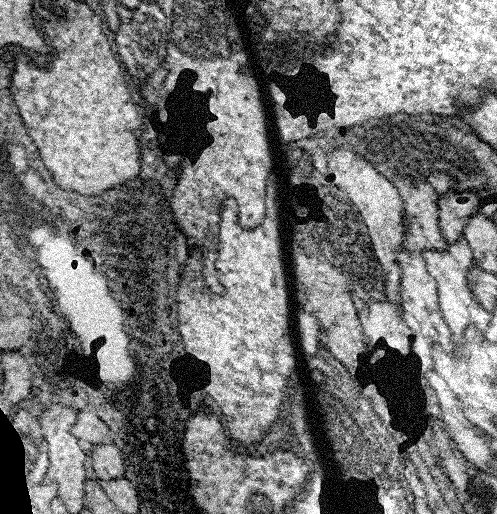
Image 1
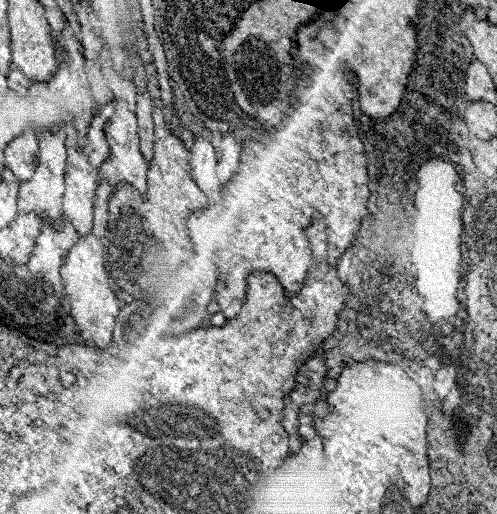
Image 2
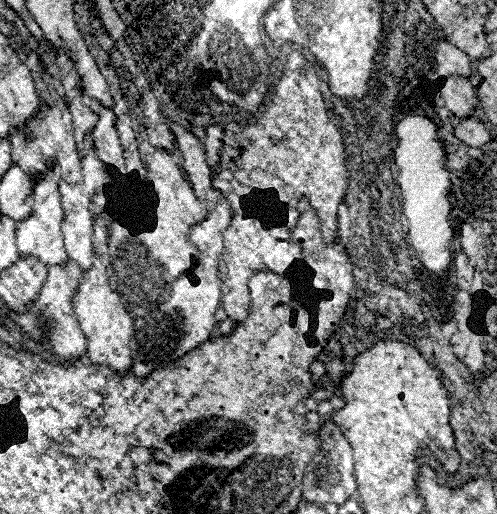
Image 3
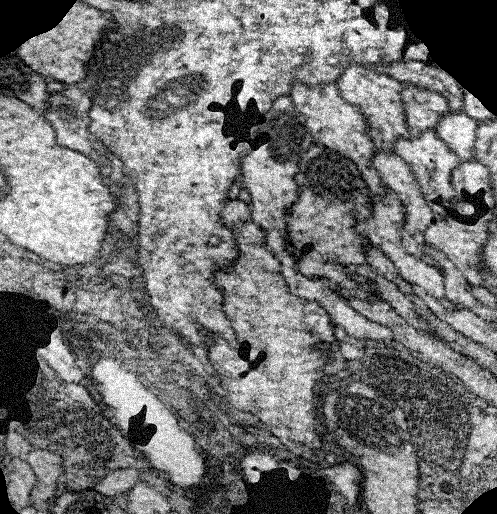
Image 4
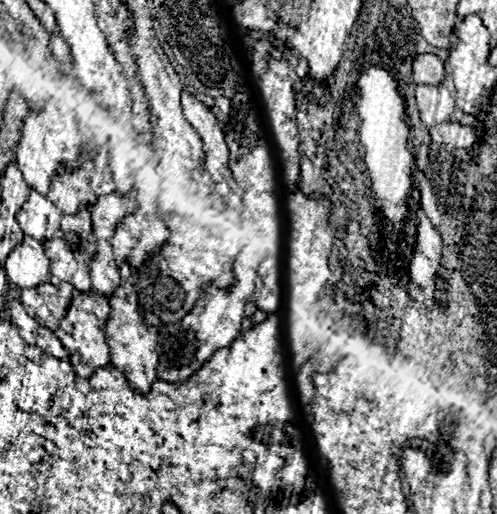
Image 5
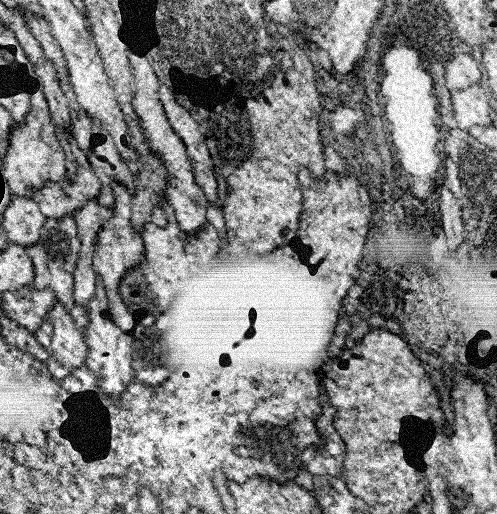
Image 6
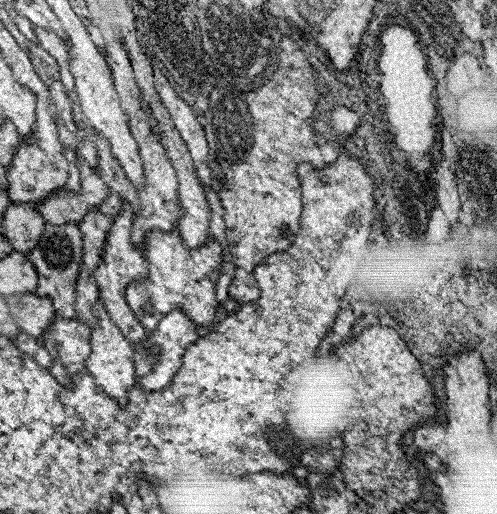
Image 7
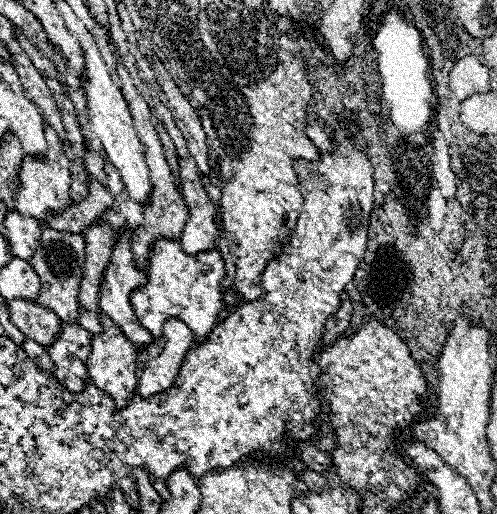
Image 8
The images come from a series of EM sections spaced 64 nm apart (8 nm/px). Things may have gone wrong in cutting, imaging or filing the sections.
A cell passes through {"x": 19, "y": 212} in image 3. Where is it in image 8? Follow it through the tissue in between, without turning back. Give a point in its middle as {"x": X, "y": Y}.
{"x": 23, "y": 233}

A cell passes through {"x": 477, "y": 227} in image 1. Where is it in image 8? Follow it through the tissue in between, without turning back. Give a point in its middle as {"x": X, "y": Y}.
{"x": 16, "y": 281}

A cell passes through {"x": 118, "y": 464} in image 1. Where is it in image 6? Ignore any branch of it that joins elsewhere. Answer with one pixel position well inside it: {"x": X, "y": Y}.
{"x": 470, "y": 106}

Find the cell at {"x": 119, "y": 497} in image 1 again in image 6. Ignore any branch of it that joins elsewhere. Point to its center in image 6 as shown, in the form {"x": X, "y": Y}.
{"x": 463, "y": 70}

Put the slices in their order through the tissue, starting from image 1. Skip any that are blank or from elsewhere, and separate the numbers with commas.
1, 2, 3, 4, 5, 6, 7, 8

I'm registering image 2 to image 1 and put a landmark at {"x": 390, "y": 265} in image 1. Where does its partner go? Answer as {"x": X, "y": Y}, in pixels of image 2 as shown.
{"x": 95, "y": 202}

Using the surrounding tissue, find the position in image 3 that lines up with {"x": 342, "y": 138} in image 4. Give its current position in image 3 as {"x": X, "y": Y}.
{"x": 107, "y": 310}

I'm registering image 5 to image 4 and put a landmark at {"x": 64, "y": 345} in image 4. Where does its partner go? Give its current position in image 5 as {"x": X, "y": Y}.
{"x": 427, "y": 277}

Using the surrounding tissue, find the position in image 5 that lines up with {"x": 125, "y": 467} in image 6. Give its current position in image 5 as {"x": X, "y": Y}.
{"x": 148, "y": 469}

